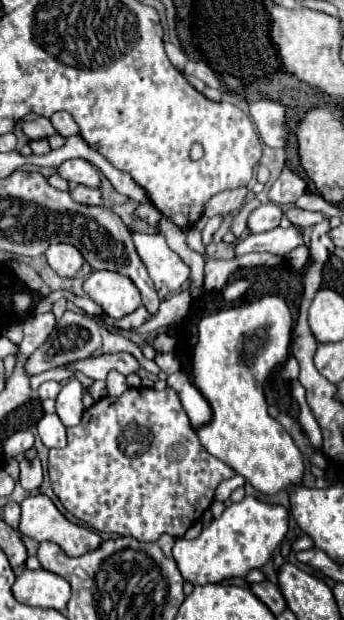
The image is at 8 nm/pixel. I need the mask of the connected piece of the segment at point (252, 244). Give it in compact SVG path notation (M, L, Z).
M290 225L286 229L276 227L272 231L250 235L246 241L240 241L236 245L236 255L244 255L250 251L268 251L274 255L288 255L292 249L300 245L304 245L302 229L298 229L296 225Z

